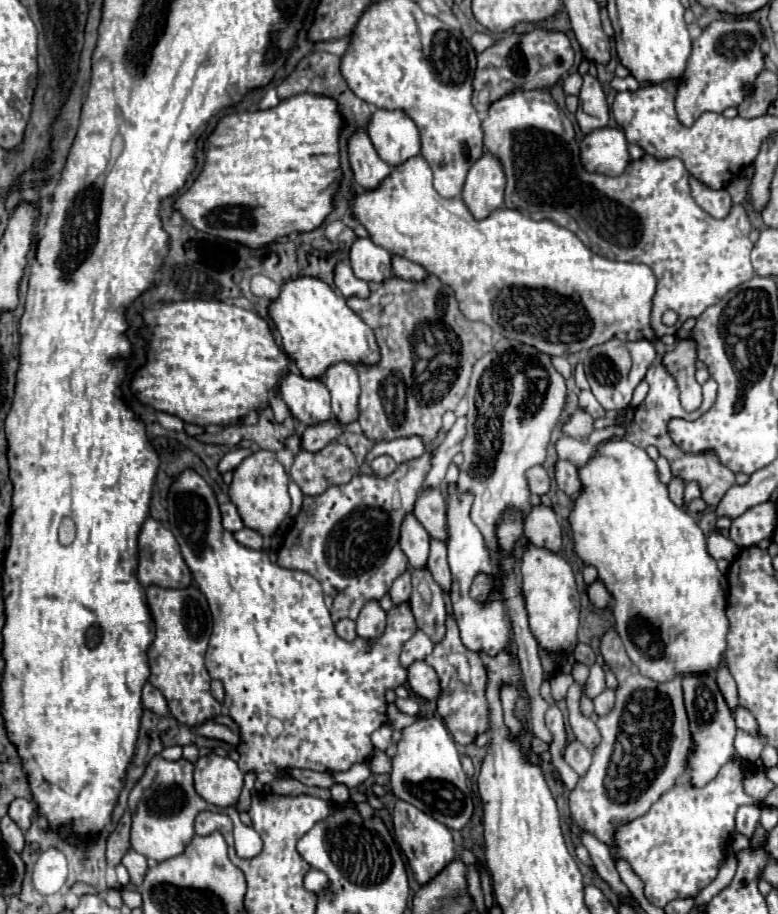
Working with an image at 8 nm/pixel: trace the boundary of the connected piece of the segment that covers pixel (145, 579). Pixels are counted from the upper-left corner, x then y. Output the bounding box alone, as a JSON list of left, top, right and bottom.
[137,518,193,588]

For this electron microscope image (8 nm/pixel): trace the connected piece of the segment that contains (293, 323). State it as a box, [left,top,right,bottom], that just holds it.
[269,278,379,378]

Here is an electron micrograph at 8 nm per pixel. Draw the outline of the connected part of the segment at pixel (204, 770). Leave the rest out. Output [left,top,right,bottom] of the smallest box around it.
[195,754,243,808]

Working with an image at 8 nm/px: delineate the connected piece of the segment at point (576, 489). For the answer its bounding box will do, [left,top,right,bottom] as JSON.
[555,460,583,500]

